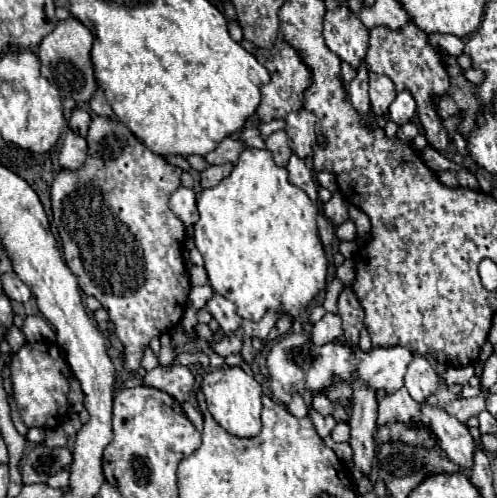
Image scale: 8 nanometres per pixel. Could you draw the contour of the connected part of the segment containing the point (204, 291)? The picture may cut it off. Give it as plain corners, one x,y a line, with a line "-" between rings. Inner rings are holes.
206,284
206,286
196,286
196,288
192,288
192,292
190,292
190,304
192,304
196,310
200,310
200,308
206,306
206,302
212,298
212,294
214,294
214,290
212,290
210,284

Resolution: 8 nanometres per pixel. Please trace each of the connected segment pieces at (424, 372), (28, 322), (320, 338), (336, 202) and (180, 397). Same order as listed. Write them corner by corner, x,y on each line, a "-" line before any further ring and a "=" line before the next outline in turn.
414,354
414,360
410,362
406,378
404,378
404,386
408,388
410,396
416,402
426,402
428,396
436,394
440,386
440,378
426,356
=
26,316
24,326
20,330
28,342
48,342
48,340
54,342
56,340
52,328
46,324
42,316
=
324,314
324,318
320,322
314,324
310,340
314,342
314,346
322,346
326,342
338,340
342,336
342,320
338,314
=
334,192
334,194
332,194
332,198
324,204
324,208
322,208
322,210
324,210
326,218
328,218
328,220
332,220
336,226
348,220
346,200
344,200
344,198
342,198
342,194
338,194
338,192
=
172,366
172,368
154,368
146,372
144,384
168,392
176,402
186,402
190,392
194,390
194,376
186,366

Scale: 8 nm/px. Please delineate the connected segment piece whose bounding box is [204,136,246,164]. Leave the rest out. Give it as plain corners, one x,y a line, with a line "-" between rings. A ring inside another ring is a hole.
224,138
216,150
212,150
210,154
204,156
204,160
208,164
224,164
224,162
236,162
238,160
238,154
244,150
246,146
238,140
238,138

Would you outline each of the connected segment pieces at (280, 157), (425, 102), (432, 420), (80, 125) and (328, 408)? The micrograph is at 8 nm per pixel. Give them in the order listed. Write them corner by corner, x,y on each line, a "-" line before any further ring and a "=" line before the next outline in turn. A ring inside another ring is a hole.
278,130
278,132
272,132
268,138
266,138
266,148
274,154
274,162
278,166
286,166
292,150
288,146
288,138
286,138
286,132
284,130
=
406,24
402,30
390,30
384,26
378,26
370,30
370,48
366,54
366,64
370,72
386,74
394,84
396,90
410,90
416,104
418,104
418,122
422,124
422,130
428,138
428,144
436,150
444,150
450,142
444,126
440,124
438,110
432,108
432,102
438,102
440,96
444,96
450,88
448,72
444,66
444,60
438,50
434,50
428,42
428,36
416,28
416,24
=
422,404
422,414
412,422
428,426
432,436
440,440
440,448
446,452
446,456
452,462
458,462
458,466
462,466
464,472
468,472
474,466
476,442
470,436
466,424
458,422
448,412
428,404
=
82,106
74,108
72,118
70,118
70,122
68,122
70,130
74,130
76,134
86,136
86,134
88,134
88,124
90,124
90,112
88,112
86,108
82,108
=
316,394
316,396
312,398
312,408
314,408
316,412
320,412
322,416
332,414
332,402
330,402
324,394

